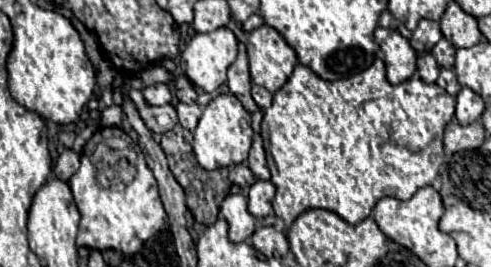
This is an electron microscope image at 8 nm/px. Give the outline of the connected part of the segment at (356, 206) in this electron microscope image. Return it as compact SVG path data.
M375 59L373 65L369 69L365 69L363 73L347 77L347 79L337 79L337 81L323 81L309 67L305 67L301 63L295 65L287 83L273 95L273 105L265 110L261 122L260 134L263 138L266 161L271 173L270 181L276 186L275 199L273 199L275 215L283 219L285 227L291 227L295 217L299 217L303 211L319 207L319 209L329 209L329 211L337 213L349 225L357 225L359 221L363 221L365 217L371 215L375 203L379 199L383 199L385 195L395 197L395 199L411 199L417 189L431 185L439 175L440 168L444 165L443 133L445 125L453 119L453 115L455 115L455 97L451 97L445 89L441 89L437 83L431 83L431 85L423 83L421 79L417 79L417 75L413 75L411 79L393 87L385 77L385 63L381 59Z

